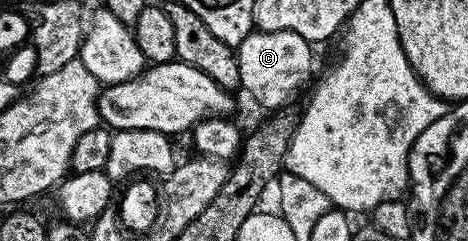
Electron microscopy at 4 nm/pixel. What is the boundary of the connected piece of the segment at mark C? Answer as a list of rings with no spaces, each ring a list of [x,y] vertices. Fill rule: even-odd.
[[[253,30],[239,44],[235,54],[242,91],[245,90],[257,103],[267,108],[266,110],[284,107],[311,70],[311,48],[312,43],[295,31]]]

